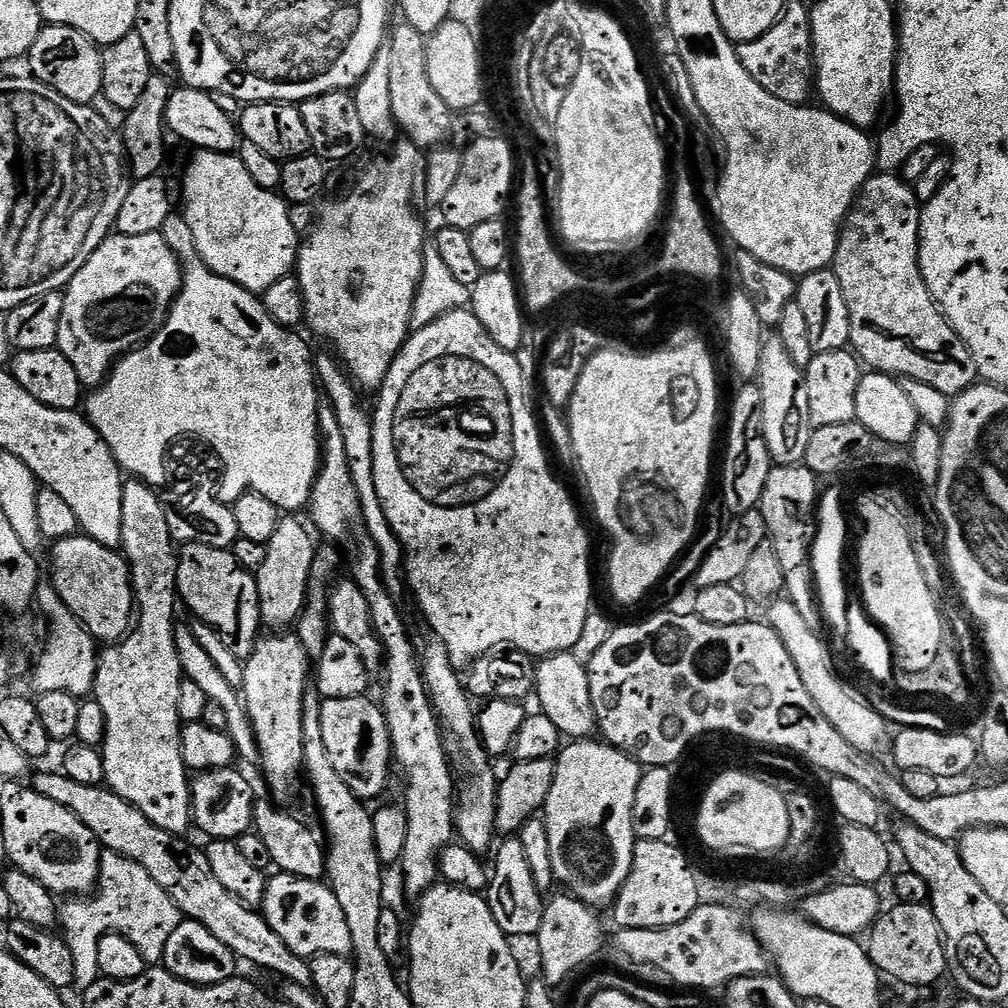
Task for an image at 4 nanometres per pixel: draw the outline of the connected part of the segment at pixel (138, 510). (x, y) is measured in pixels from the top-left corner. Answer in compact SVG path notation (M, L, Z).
M125 479L122 490L120 548L124 559L128 561L128 571L132 573L134 608L138 615L128 635L105 647L96 662L94 699L102 706L102 714L106 714L106 734L102 745L106 766L104 784L117 792L123 800L142 810L142 814L146 814L146 818L150 818L154 826L162 826L162 830L175 836L184 836L187 828L193 827L194 821L190 772L184 767L182 758L182 721L178 714L178 690L182 679L176 645L178 544L173 540L172 531L166 522L166 510L160 501L160 494L143 480Z

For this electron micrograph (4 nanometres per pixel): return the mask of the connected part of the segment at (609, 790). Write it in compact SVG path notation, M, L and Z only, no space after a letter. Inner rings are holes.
M585 738L575 742L565 743L555 757L554 763L556 765L554 786L550 786L550 794L546 798L542 809L543 821L546 826L546 838L550 838L550 866L552 867L552 873L556 876L556 884L559 887L564 887L561 889L565 893L578 897L583 904L589 905L593 909L600 910L603 904L608 906L615 901L617 894L622 890L622 886L630 874L630 866L634 862L634 850L636 849L637 838L634 834L632 815L634 814L634 794L638 794L638 782L642 775L642 768L641 765L637 764L625 752L621 752L620 749L614 748L611 744L601 742L596 738Z

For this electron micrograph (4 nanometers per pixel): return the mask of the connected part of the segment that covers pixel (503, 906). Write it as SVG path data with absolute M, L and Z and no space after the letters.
M508 838L500 849L497 847L496 865L491 865L490 879L486 889L486 899L490 906L490 914L494 914L494 922L509 938L515 936L535 937L542 926L545 897L534 886L534 874L530 871L530 861L526 859L526 849L518 838Z

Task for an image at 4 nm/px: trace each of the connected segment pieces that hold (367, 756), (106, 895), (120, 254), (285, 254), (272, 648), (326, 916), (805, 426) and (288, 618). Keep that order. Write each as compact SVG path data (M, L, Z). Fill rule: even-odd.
M367 695L334 698L324 700L322 706L322 742L326 742L326 754L330 754L330 762L334 762L334 770L338 770L342 782L365 802L387 790L394 769L392 739L383 707L368 699Z
M105 851L100 857L100 875L94 894L87 898L69 899L65 904L68 905L65 908L63 905L59 909L58 924L61 929L64 927L62 935L70 946L70 954L74 954L75 987L80 990L89 988L98 978L98 942L107 932L117 932L119 936L125 936L140 951L144 961L156 966L163 961L166 942L170 934L178 930L182 919L178 906L172 901L170 894L166 894L166 890L162 890L162 886L158 886L158 882L154 882L154 878L150 878L150 874L146 874L142 866L138 866L138 862L127 860L126 857L110 851Z
M160 232L133 236L110 234L98 246L98 250L90 254L82 270L78 270L68 287L63 289L64 320L58 322L56 339L56 347L62 354L66 354L66 358L70 358L70 366L74 366L74 371L85 389L99 388L108 379L109 372L121 356L148 343L166 322L183 280L182 261L174 250L170 250L166 238Z
M226 152L195 153L196 157L188 164L184 172L184 208L188 216L190 230L194 230L196 254L203 260L204 265L214 274L226 278L235 284L243 284L247 292L263 294L278 282L278 278L293 275L296 267L296 253L298 251L298 236L296 228L292 225L290 205L283 195L257 188L254 178L250 178L246 166L242 166L239 155ZM244 204L248 204L248 220L252 223L253 236L248 240L248 248L244 245L244 235L248 228L244 225Z
M268 634L263 638L257 639L256 649L249 654L244 660L244 686L242 689L242 699L244 709L248 711L248 717L252 723L252 729L256 735L256 745L260 747L259 767L264 767L264 776L268 779L268 788L271 799L276 802L284 802L280 800L292 800L296 796L296 791L300 788L300 780L302 784L302 773L304 772L304 735L302 734L302 710L304 709L304 696L310 691L310 658L306 654L306 650L302 646L299 635L296 634Z
M287 874L273 875L264 891L262 914L270 930L274 930L274 934L294 950L294 954L305 958L322 954L353 955L346 914L342 914L342 906L338 906L338 898L327 883Z
M779 336L765 339L759 363L758 383L763 390L763 434L773 465L801 465L813 429L805 378L803 369L791 361L790 354L786 352L786 346Z
M294 516L281 517L274 538L270 538L266 550L266 562L256 573L260 618L272 630L288 630L297 623L300 613L308 604L308 586L312 582L312 567L318 551L318 544L312 541L313 533Z

